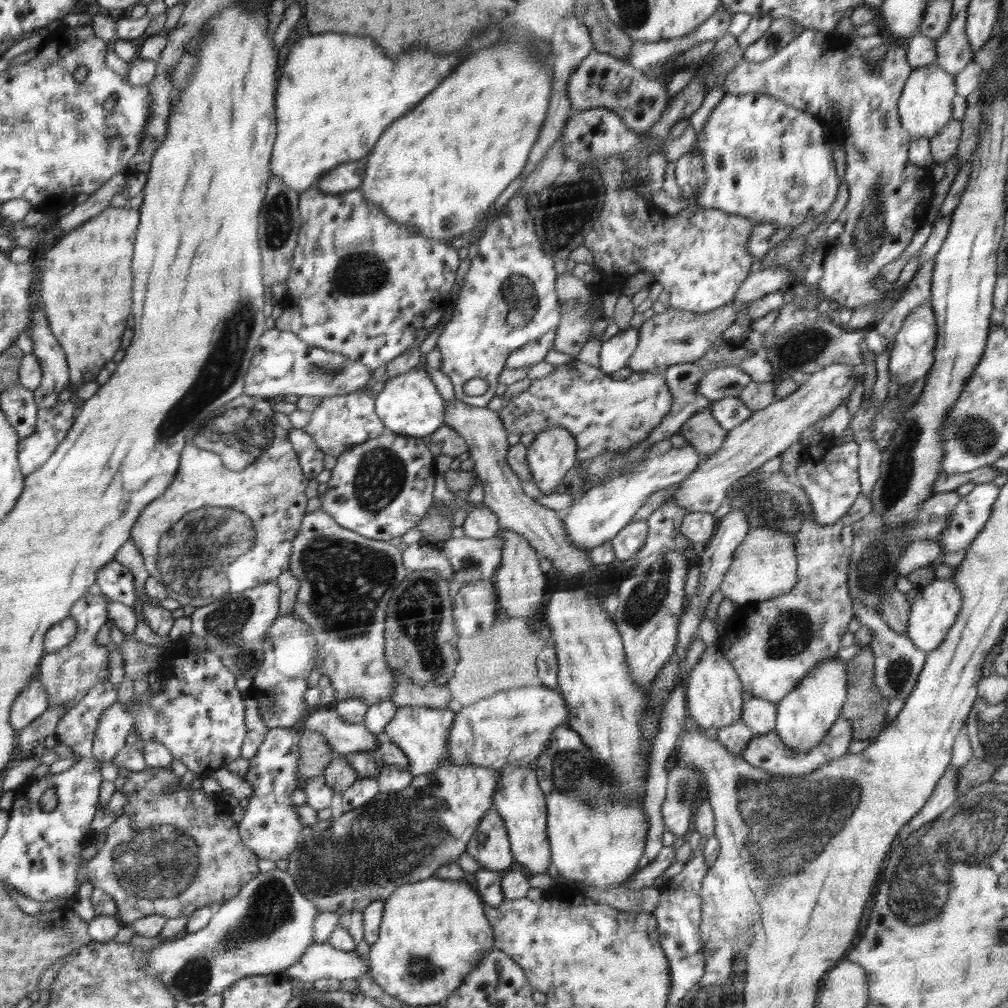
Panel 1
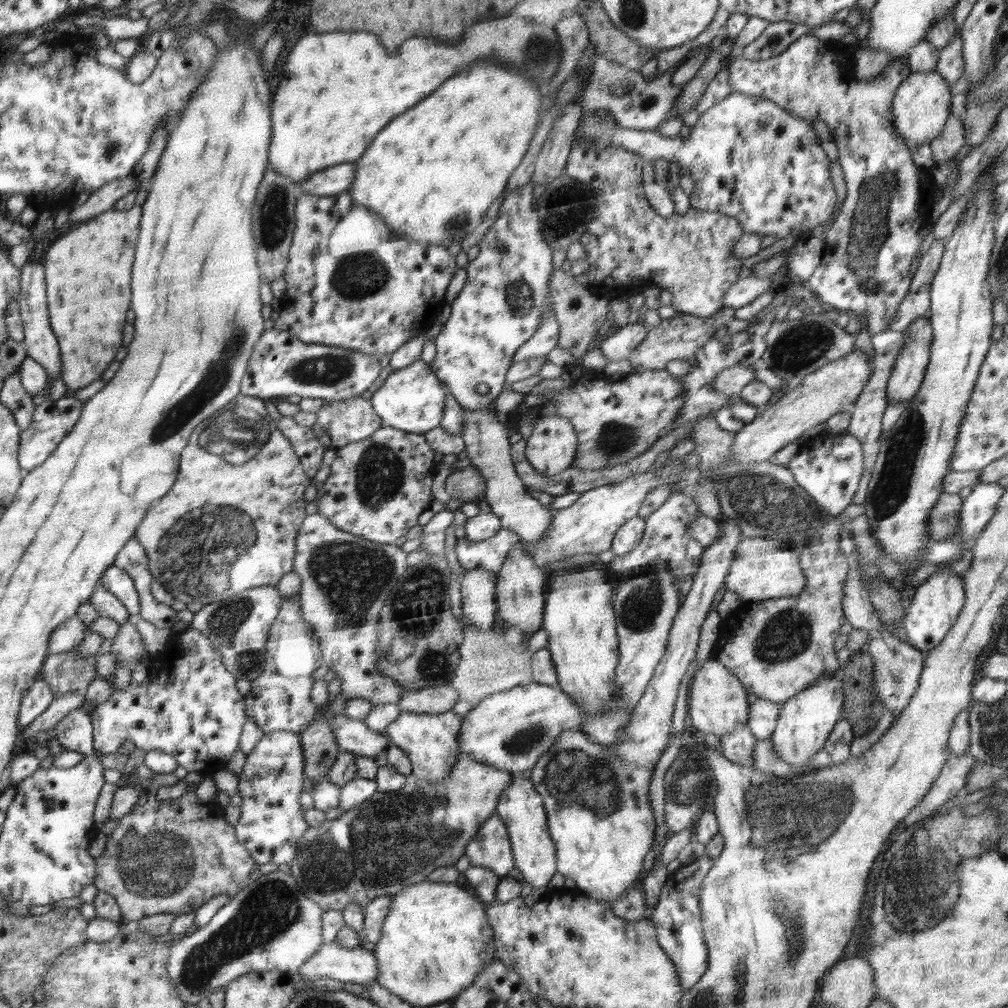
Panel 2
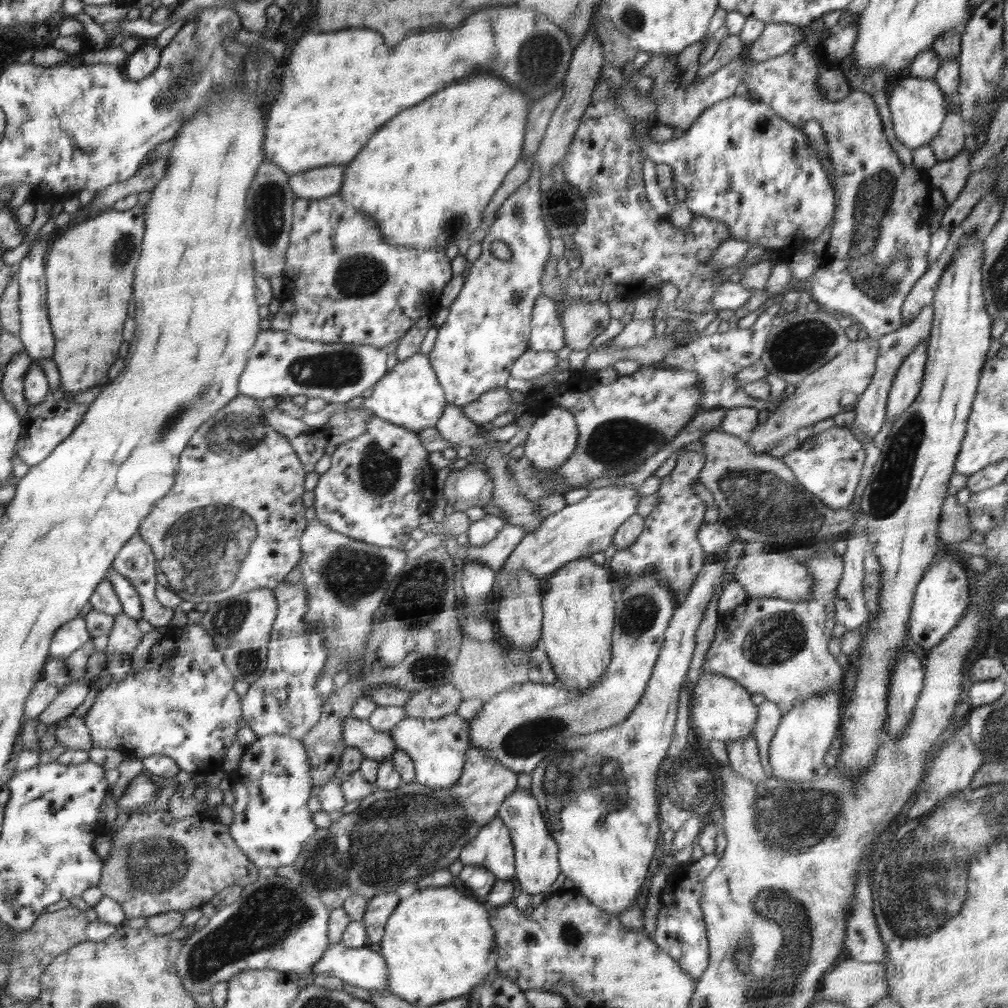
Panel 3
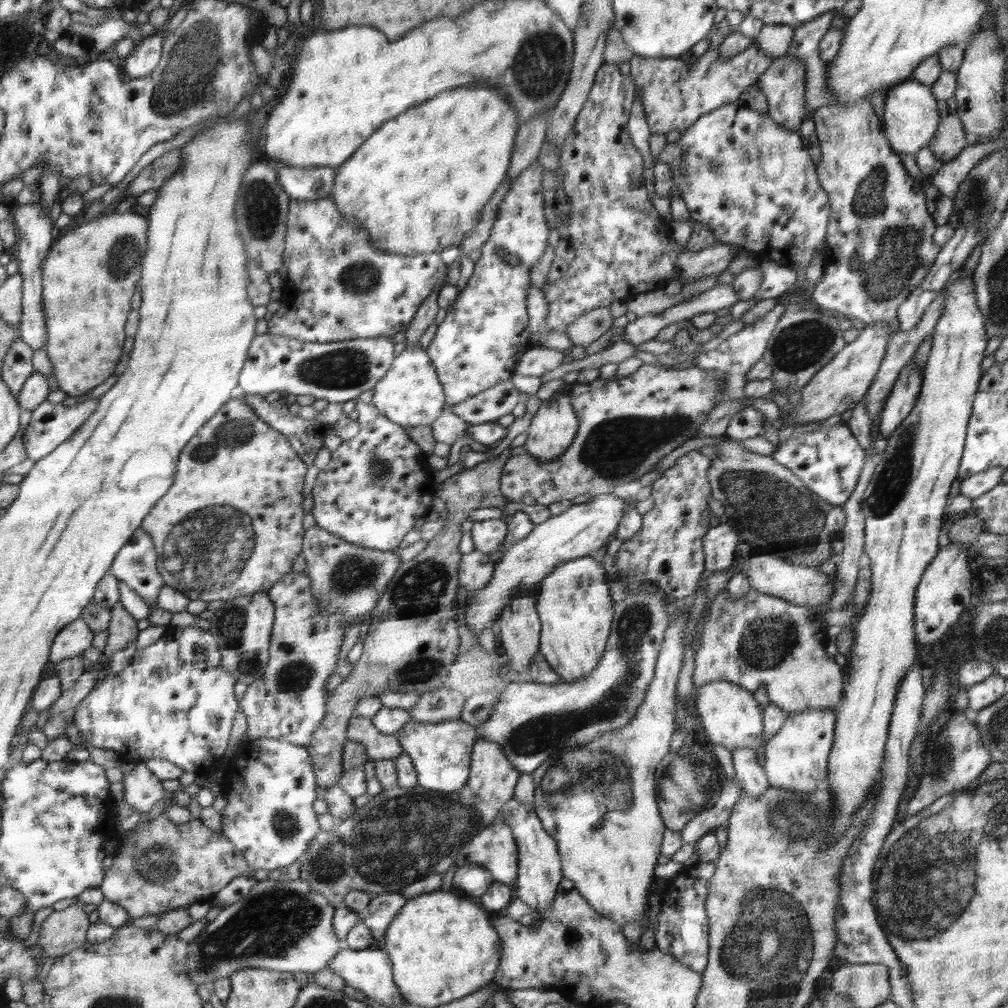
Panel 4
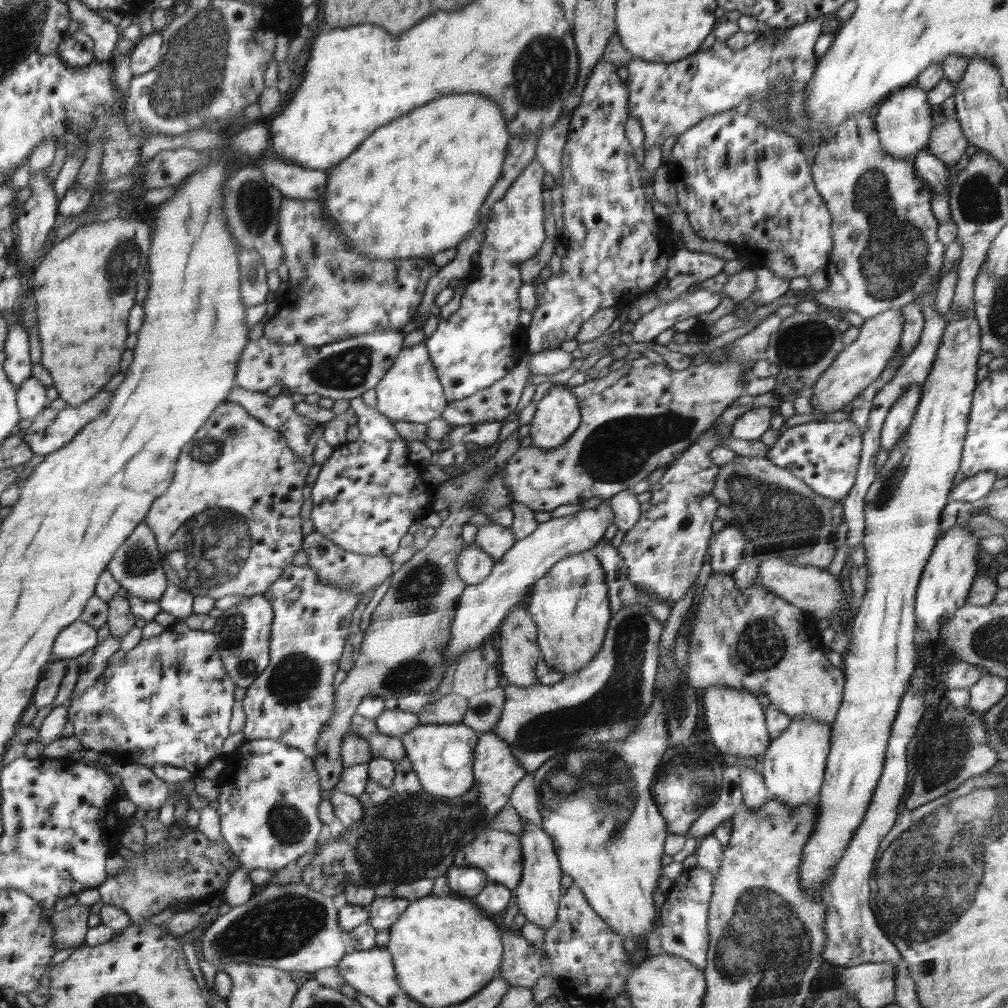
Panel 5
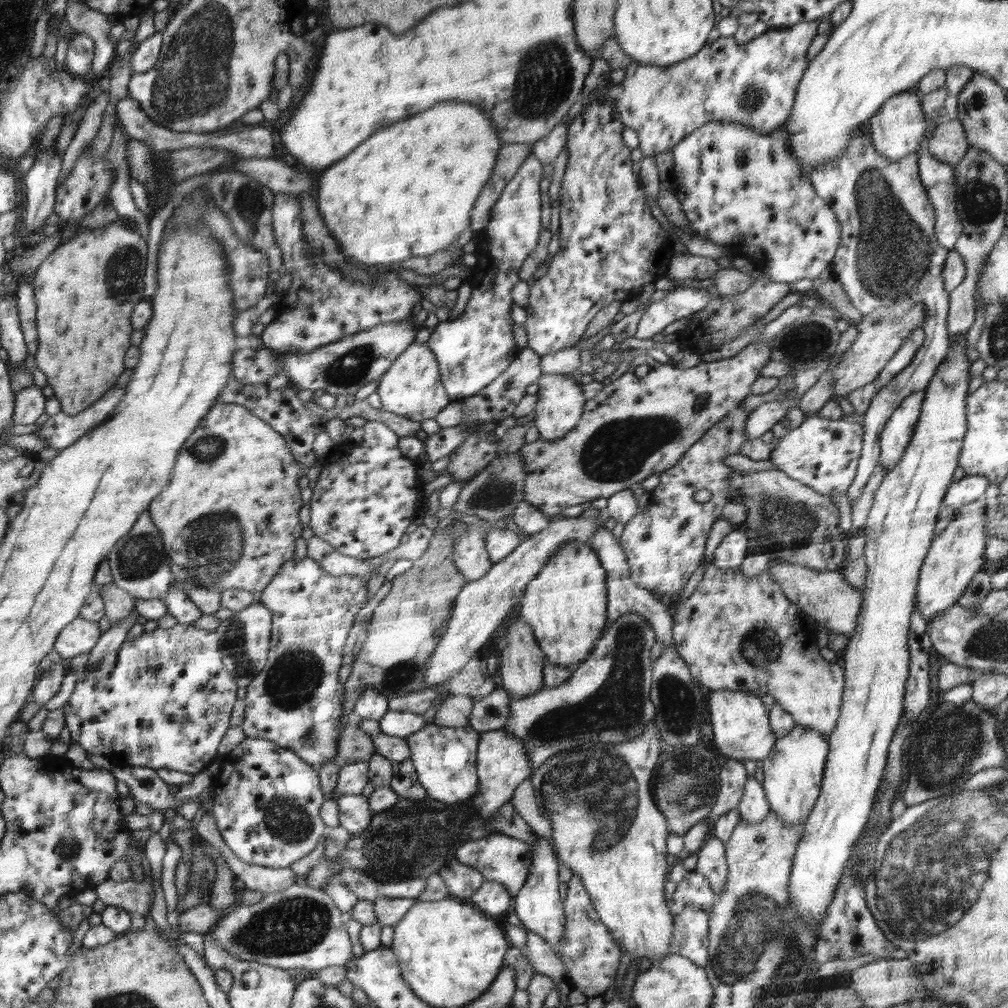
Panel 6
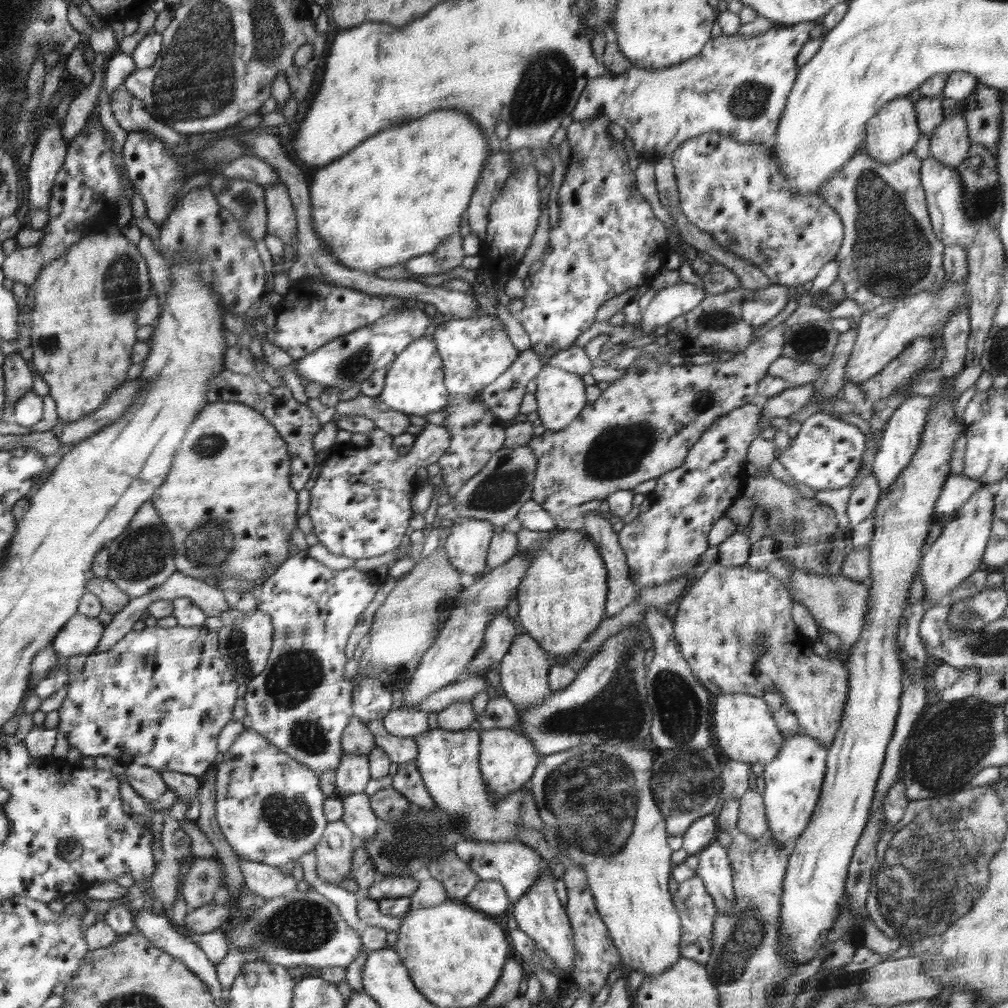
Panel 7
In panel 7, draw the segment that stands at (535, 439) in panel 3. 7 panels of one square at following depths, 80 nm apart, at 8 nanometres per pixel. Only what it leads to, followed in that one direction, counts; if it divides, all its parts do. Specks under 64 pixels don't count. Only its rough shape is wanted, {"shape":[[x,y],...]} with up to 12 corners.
{"shape":[[543,365],[533,394],[546,431],[589,403],[581,377]]}

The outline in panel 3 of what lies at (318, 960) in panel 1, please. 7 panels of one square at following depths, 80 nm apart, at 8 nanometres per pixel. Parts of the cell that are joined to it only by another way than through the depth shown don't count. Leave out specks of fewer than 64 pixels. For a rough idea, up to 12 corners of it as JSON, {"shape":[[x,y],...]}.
{"shape":[[331,944],[312,972],[370,992],[389,989],[369,945]]}

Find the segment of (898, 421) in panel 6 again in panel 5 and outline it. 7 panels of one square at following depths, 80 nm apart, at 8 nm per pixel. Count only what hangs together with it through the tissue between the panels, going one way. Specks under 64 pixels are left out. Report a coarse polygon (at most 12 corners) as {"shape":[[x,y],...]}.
{"shape":[[911,384],[888,411],[880,437],[890,454],[912,424],[922,391]]}

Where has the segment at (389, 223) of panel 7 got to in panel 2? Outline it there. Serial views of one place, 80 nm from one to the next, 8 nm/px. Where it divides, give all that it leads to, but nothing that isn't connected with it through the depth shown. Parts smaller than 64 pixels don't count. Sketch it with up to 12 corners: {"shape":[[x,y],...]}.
{"shape":[[497,60],[444,82],[346,193],[442,247],[482,224],[545,87]]}

